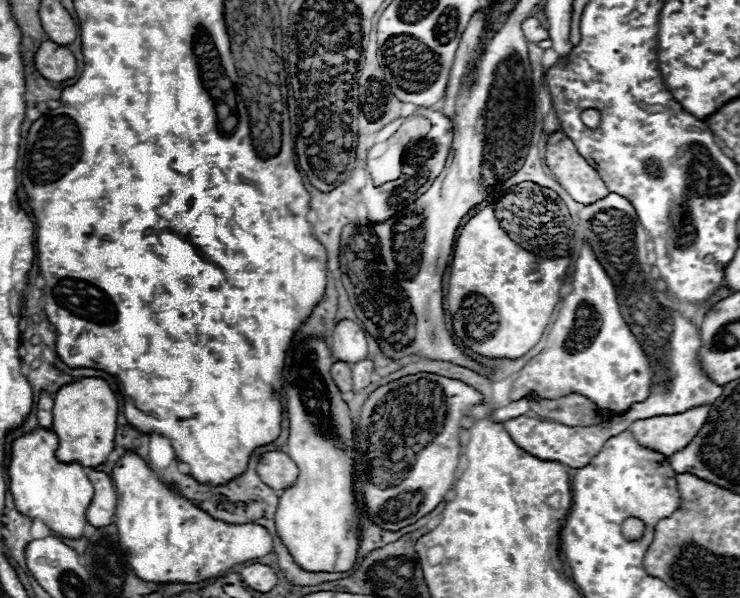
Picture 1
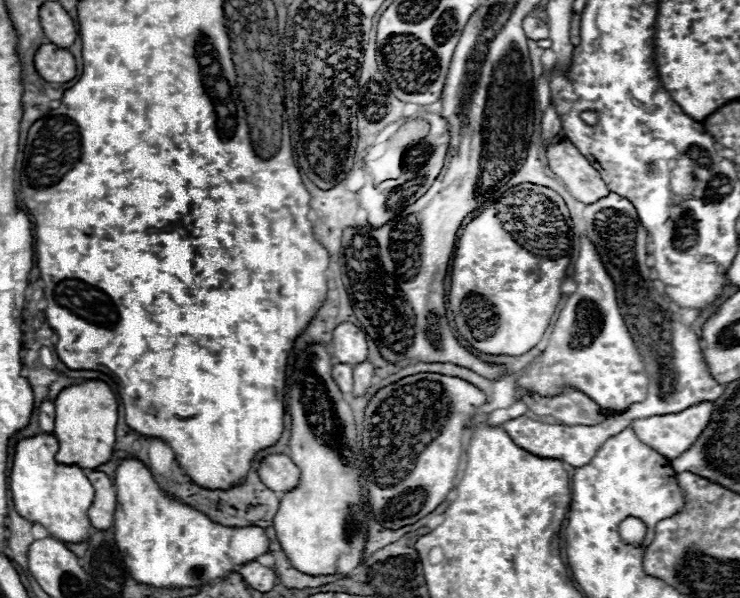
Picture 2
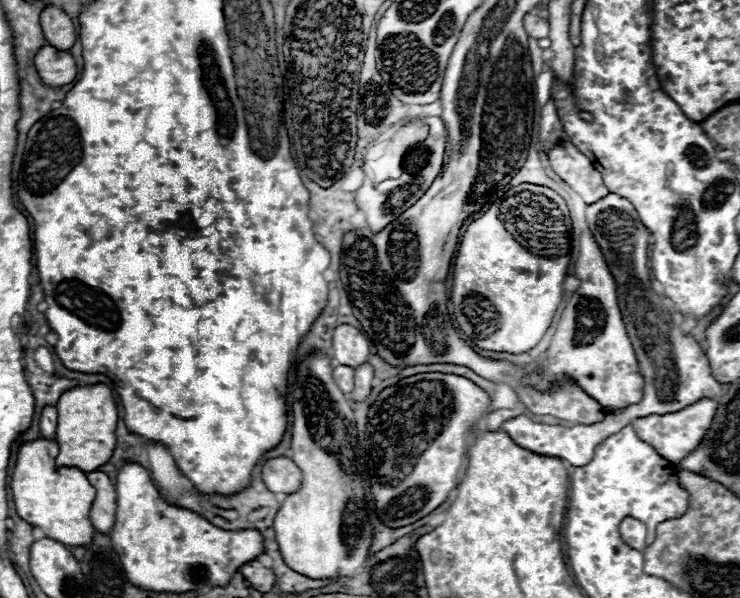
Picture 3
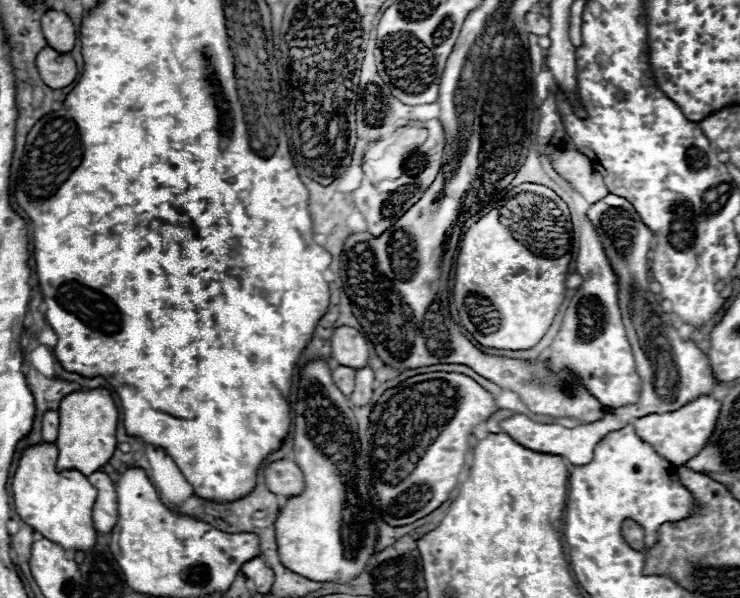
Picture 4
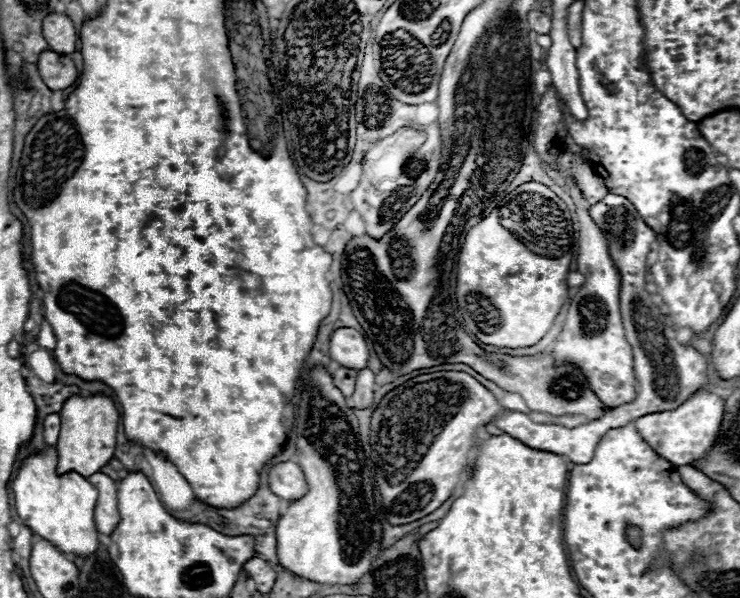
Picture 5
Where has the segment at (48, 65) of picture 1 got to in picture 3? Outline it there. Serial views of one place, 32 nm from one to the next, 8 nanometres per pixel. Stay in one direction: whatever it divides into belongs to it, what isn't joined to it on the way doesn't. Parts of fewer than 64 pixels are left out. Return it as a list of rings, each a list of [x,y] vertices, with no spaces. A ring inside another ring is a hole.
[[[46,44],[46,48],[42,48],[42,52],[38,52],[38,56],[34,58],[34,64],[36,64],[38,74],[42,76],[44,84],[48,84],[48,86],[70,84],[78,74],[70,52],[56,50],[50,44]]]

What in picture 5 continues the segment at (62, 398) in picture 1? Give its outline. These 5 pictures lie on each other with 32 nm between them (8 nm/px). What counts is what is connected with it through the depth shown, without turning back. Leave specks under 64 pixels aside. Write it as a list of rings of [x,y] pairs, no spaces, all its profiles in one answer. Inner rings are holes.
[[[72,396],[66,400],[60,412],[60,436],[58,436],[58,474],[78,472],[84,478],[100,472],[114,454],[116,448],[116,428],[118,428],[118,410],[108,396]]]

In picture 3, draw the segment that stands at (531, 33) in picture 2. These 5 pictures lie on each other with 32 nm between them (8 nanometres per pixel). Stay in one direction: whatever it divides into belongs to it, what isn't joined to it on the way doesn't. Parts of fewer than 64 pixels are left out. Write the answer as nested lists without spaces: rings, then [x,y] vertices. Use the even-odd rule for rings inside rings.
[[[528,14],[526,20],[524,20],[524,28],[534,38],[546,38],[548,30],[550,30],[550,24],[548,24],[548,20],[544,20],[536,14]]]

